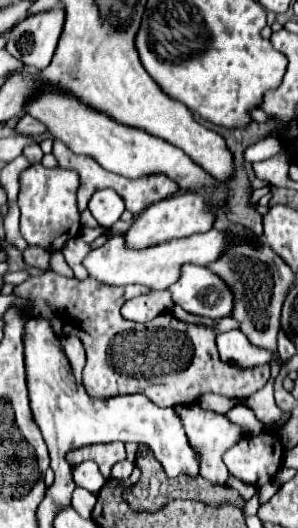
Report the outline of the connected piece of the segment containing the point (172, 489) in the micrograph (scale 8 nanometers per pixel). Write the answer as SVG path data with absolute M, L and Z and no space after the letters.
M140 444L138 454L136 454L136 466L142 470L142 478L136 486L126 488L124 490L124 498L128 500L132 510L146 510L146 512L154 512L158 508L162 508L166 502L170 500L178 500L178 498L190 498L190 500L202 500L206 504L222 504L224 500L230 500L234 506L242 508L244 500L240 498L240 494L236 490L232 490L230 486L216 486L210 484L208 480L204 480L202 476L178 476L178 478L170 478L166 476L162 464L158 464L158 460L154 458L154 454L150 452L150 448L146 448L146 444Z

